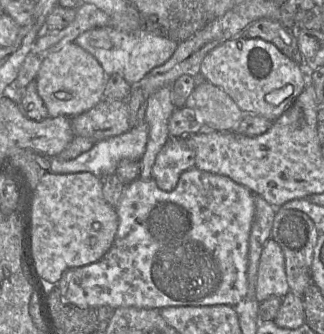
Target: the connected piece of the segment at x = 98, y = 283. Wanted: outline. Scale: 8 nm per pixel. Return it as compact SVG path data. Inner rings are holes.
M196 167L183 172L174 190L170 192L162 191L158 188L155 180L136 180L126 183L122 197L116 206L118 215L118 229L115 241L111 249L97 262L68 269L55 286L58 286L61 294L70 303L79 307L97 308L102 305L109 305L113 308L118 307L137 307L162 309L171 306L206 306L206 305L228 305L239 306L247 296L248 281L248 248L251 226L255 213L254 199L252 192L244 186L235 183L230 178L205 171Z

